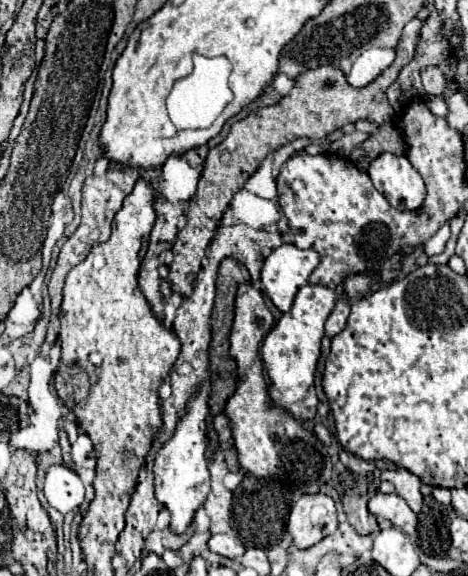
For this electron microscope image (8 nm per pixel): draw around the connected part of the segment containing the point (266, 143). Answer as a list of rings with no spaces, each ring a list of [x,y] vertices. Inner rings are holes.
[[[404,33],[396,47],[396,59],[394,63],[370,85],[366,87],[350,87],[346,75],[336,65],[322,65],[318,69],[304,71],[298,79],[294,89],[282,97],[278,103],[270,107],[262,107],[256,113],[250,113],[246,119],[236,121],[228,133],[228,137],[210,149],[204,171],[198,183],[196,195],[188,201],[188,223],[184,229],[178,231],[172,253],[174,261],[170,265],[170,281],[172,289],[178,291],[182,297],[192,293],[192,283],[196,279],[196,273],[200,271],[206,247],[216,235],[216,229],[220,225],[220,217],[224,217],[224,209],[228,209],[232,197],[244,187],[244,181],[260,167],[266,155],[276,151],[280,145],[286,145],[298,137],[308,139],[322,139],[330,131],[342,127],[344,123],[354,123],[360,119],[370,119],[376,123],[386,123],[386,119],[392,119],[390,103],[386,97],[386,89],[396,81],[400,69],[416,55],[416,41],[420,41],[420,33]]]

